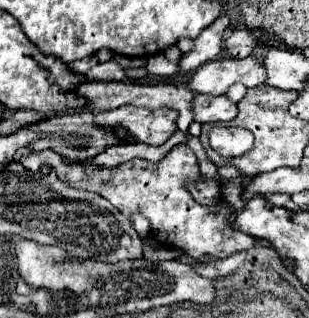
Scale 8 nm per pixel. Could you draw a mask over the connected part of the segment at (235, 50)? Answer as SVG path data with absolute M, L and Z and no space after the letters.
M237 29L225 39L225 49L235 59L245 59L257 47L257 37L247 29Z

